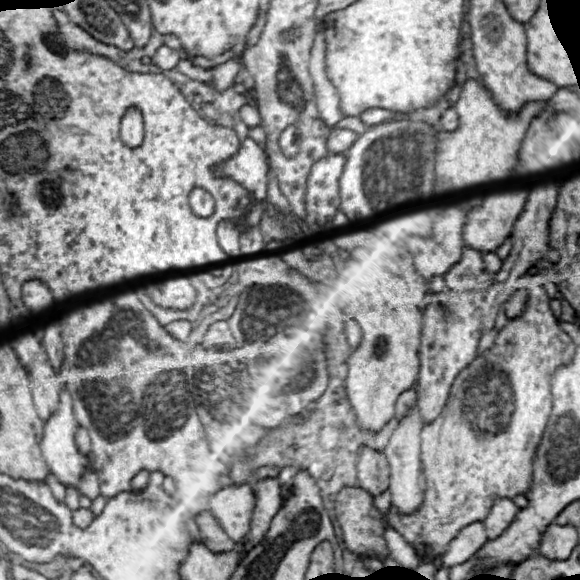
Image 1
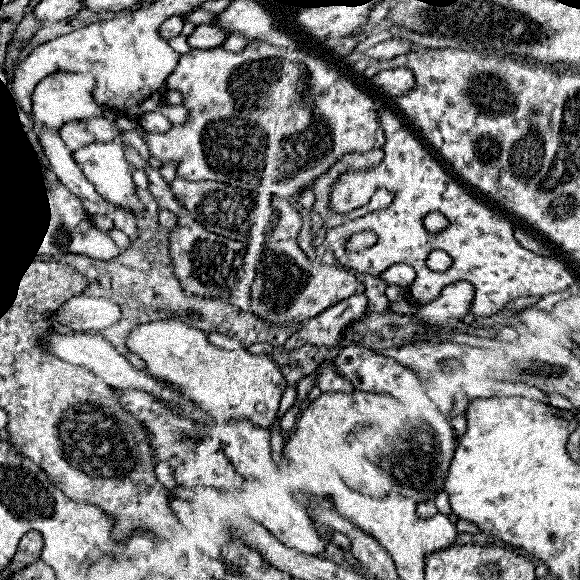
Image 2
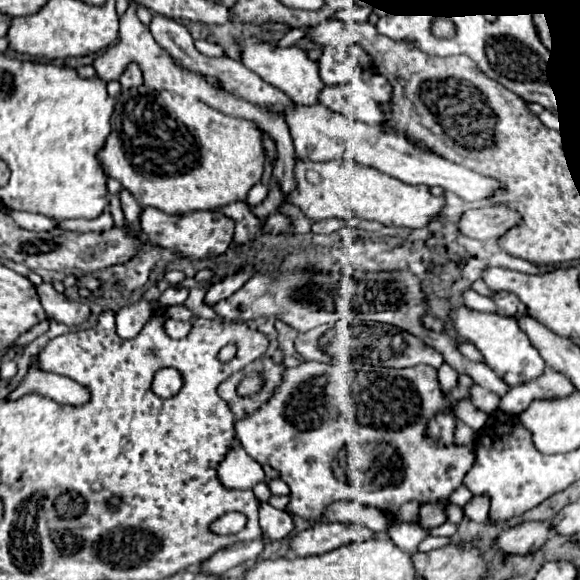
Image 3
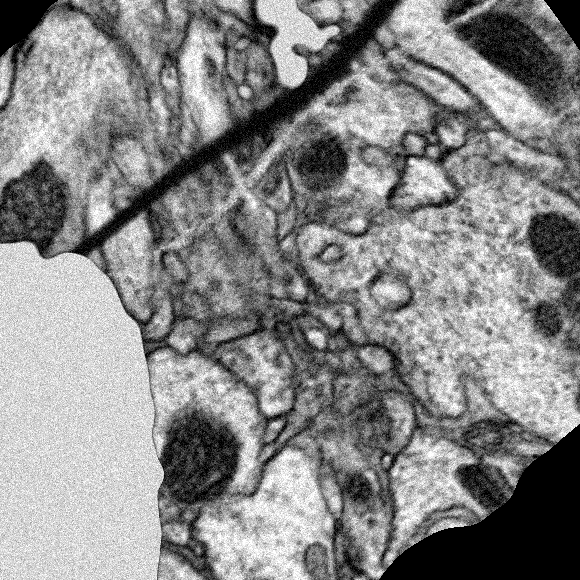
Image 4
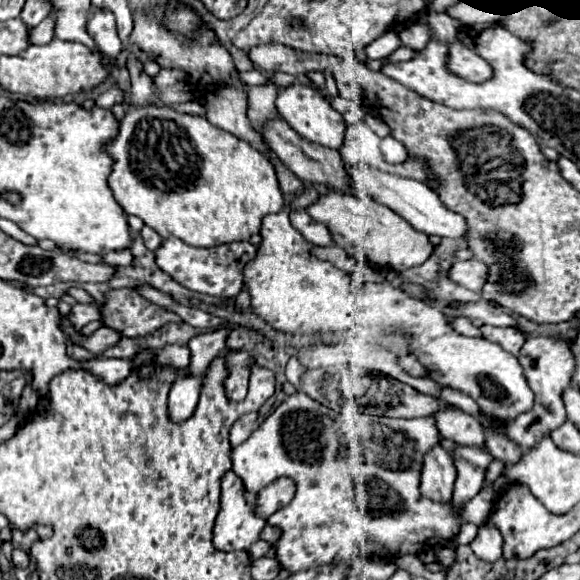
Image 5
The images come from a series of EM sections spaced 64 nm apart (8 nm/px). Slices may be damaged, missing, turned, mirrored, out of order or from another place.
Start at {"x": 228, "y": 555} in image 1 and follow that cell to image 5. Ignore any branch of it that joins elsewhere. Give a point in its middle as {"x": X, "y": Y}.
{"x": 560, "y": 482}

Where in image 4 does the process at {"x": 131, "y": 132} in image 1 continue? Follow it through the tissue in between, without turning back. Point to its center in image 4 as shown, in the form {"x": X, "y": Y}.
{"x": 480, "y": 409}

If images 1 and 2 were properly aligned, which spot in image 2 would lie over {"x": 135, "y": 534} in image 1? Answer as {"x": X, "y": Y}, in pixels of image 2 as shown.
{"x": 131, "y": 65}

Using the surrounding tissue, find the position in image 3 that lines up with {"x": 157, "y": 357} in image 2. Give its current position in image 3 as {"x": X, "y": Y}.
{"x": 426, "y": 197}

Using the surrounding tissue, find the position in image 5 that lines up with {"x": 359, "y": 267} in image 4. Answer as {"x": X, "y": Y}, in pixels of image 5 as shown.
{"x": 214, "y": 401}

